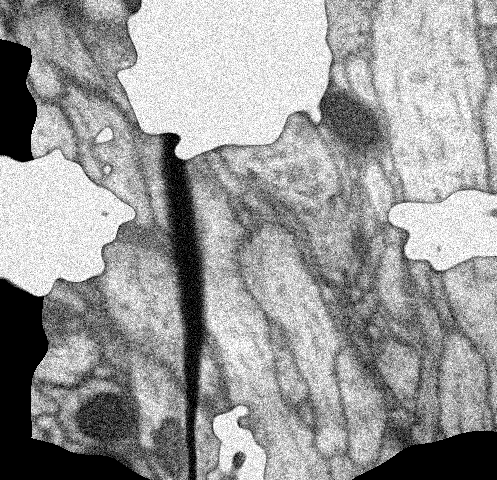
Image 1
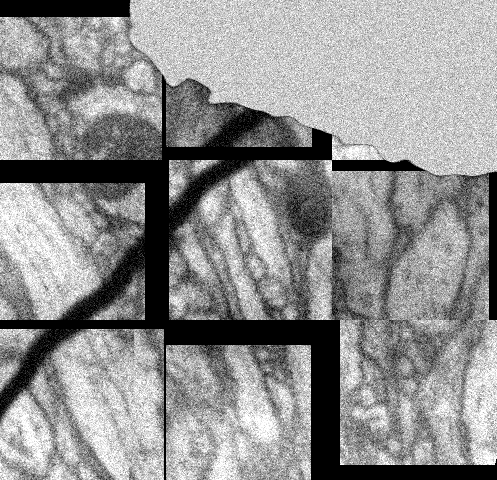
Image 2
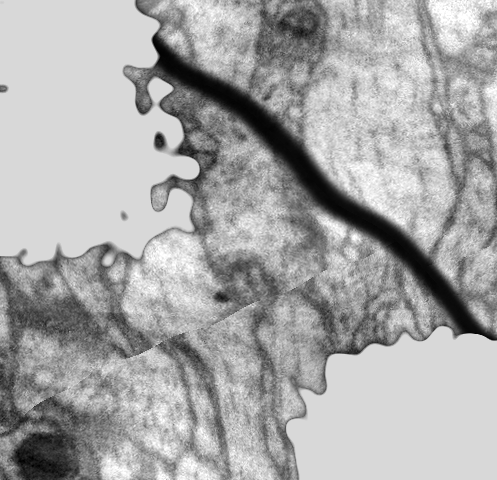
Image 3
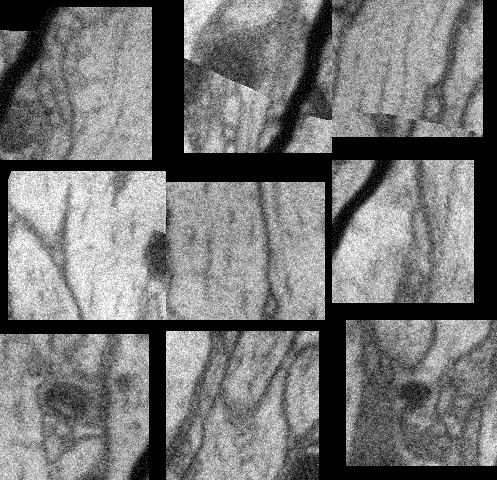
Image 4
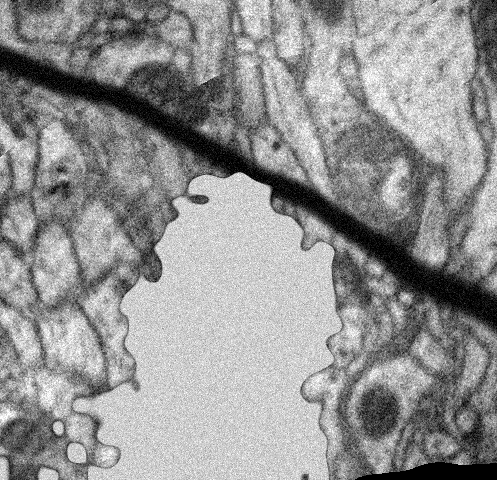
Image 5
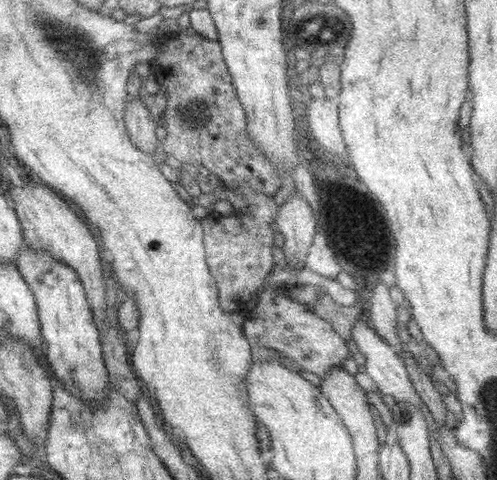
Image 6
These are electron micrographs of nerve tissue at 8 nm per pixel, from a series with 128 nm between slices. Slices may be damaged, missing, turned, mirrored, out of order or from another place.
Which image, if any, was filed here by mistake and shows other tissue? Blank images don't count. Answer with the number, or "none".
none

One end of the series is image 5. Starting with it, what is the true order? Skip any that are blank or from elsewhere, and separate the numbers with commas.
5, 2, 4, 6, 3, 1

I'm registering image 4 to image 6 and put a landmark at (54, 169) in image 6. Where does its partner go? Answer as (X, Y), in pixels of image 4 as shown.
(140, 155)

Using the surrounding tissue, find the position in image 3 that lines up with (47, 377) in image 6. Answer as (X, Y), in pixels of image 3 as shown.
(19, 333)

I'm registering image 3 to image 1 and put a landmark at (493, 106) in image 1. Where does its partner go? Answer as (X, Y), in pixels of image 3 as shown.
(457, 177)

